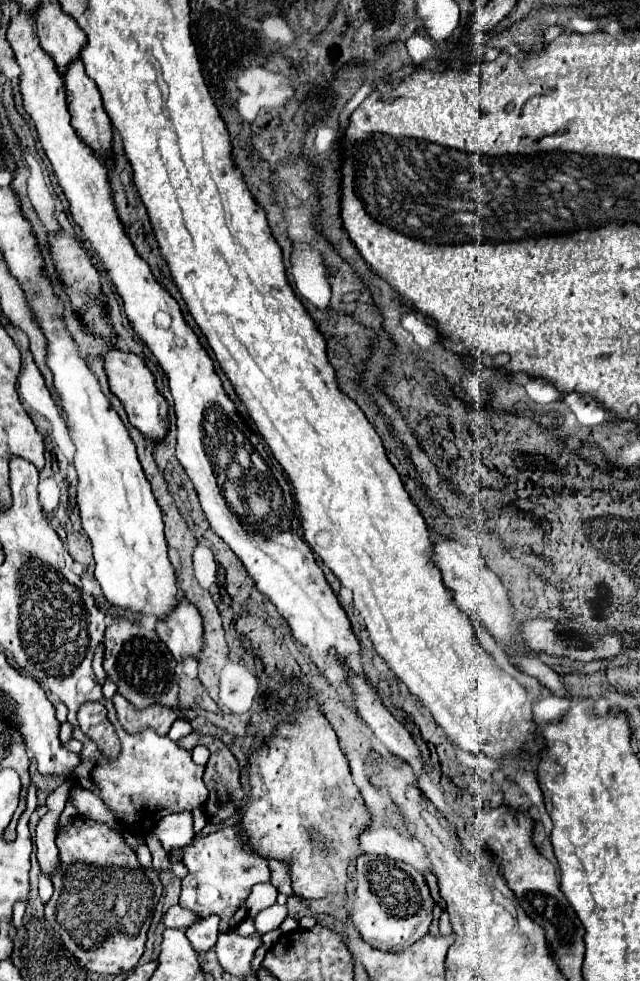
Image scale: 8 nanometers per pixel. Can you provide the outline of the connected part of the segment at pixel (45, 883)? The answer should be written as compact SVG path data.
M43 874L39 876L38 891L41 900L46 903L53 894L53 884L50 878Z

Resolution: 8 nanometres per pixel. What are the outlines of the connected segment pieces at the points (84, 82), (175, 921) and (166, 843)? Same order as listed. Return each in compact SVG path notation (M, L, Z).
M80 58L72 60L64 72L64 82L66 82L66 100L68 108L72 114L72 126L80 134L80 138L98 154L98 156L108 156L110 154L110 144L112 144L112 124L108 114L104 112L102 98L94 82L88 78L84 64Z
M180 904L170 906L170 910L164 914L164 926L166 928L190 928L192 924L196 924L196 920L200 920L200 916Z
M178 812L178 814L164 816L156 824L154 832L156 832L156 838L160 840L160 844L166 852L182 848L182 846L190 844L192 836L194 836L192 814L190 812Z

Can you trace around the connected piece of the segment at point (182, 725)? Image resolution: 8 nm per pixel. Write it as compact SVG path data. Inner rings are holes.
M178 718L178 720L172 724L168 738L172 738L174 742L178 742L180 738L184 738L184 736L188 736L188 734L192 734L192 732L194 732L194 730L192 730L190 722L186 722L184 718Z

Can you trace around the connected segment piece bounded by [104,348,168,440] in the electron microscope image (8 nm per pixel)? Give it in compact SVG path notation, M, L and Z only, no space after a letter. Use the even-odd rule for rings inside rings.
M108 348L108 354L104 356L104 372L108 376L110 390L124 404L130 424L152 440L164 438L164 434L168 432L168 402L158 394L156 380L148 370L148 366L144 364L144 360L132 352L124 352L120 348Z

